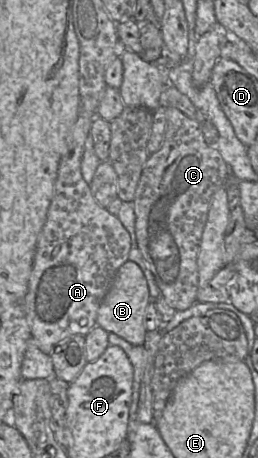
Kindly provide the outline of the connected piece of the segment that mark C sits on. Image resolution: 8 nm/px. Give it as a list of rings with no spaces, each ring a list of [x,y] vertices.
[[[163,107],[163,108],[167,120],[165,138],[161,148],[155,153],[149,155],[147,161],[145,162],[138,182],[138,186],[136,188],[135,198],[133,200],[134,212],[136,216],[135,236],[138,249],[140,250],[147,264],[148,269],[152,272],[156,284],[161,291],[161,297],[166,301],[166,303],[170,307],[174,308],[176,311],[182,311],[192,306],[197,299],[196,296],[199,291],[197,257],[200,249],[200,242],[204,231],[204,227],[207,222],[212,197],[219,189],[225,186],[226,179],[229,177],[229,166],[224,161],[220,153],[216,149],[211,148],[206,143],[201,128],[201,123],[199,121],[187,118],[176,108],[173,107]]]

